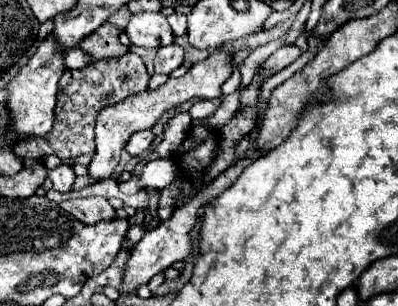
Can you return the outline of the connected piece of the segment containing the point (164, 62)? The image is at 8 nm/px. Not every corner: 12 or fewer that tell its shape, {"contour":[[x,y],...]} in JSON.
{"contour":[[179,44],[159,48],[155,74],[169,74],[183,64]]}

